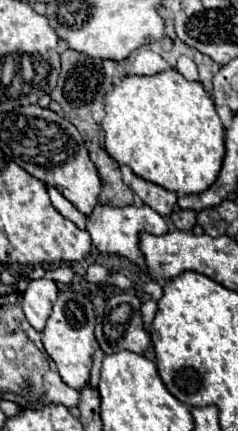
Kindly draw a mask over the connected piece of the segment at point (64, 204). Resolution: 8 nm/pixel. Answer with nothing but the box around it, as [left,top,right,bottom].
[49,188,85,228]

